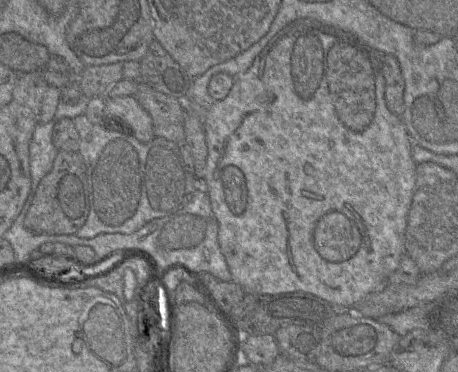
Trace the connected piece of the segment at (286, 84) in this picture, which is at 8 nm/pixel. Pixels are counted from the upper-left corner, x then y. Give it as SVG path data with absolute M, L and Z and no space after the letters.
M312 18L297 19L283 29L281 29L257 55L252 65L244 73L234 78L233 85L228 95L221 101L213 101L205 110L203 124L208 147L208 156L206 162L205 176L200 184L207 192L213 213L218 221L218 242L221 251L226 259L229 270L232 275L232 281L239 284L248 293L259 294L281 294L287 292L307 292L313 294L333 307L354 307L358 305L371 293L378 289L384 288L387 284L388 277L397 269L402 257L405 254L405 231L407 226L407 217L412 202L416 183L416 166L412 159L412 142L405 125L400 117L390 112L385 102L385 80L382 75L382 56L384 54L373 50L362 43L354 34L344 31L343 29L324 24Z

